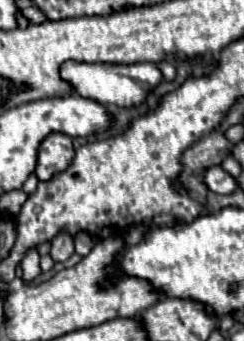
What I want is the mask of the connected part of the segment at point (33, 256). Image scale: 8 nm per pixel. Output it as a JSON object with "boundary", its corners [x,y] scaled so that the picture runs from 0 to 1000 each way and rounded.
{"boundary":[[[123,724],[98,742],[98,754],[82,765],[82,783],[98,795],[98,812],[90,812],[98,824],[131,824],[131,818],[156,812],[156,801],[164,801],[164,748],[156,748],[156,736],[139,724]]]}

